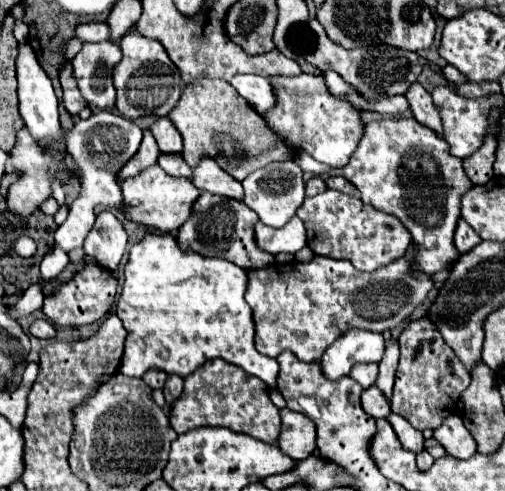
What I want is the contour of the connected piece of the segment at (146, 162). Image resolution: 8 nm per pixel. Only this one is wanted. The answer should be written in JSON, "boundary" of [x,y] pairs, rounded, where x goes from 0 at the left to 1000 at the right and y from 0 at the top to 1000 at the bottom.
{"boundary":[[[289,261],[289,265],[285,265],[285,285],[281,285],[281,293],[277,293],[277,301],[273,301],[273,314],[246,338],[246,346],[238,346],[238,367],[250,367],[250,363],[257,363],[257,358],[269,358],[269,354],[277,354],[285,342],[309,334],[313,314],[317,314],[313,293],[309,293],[301,269]]]}

